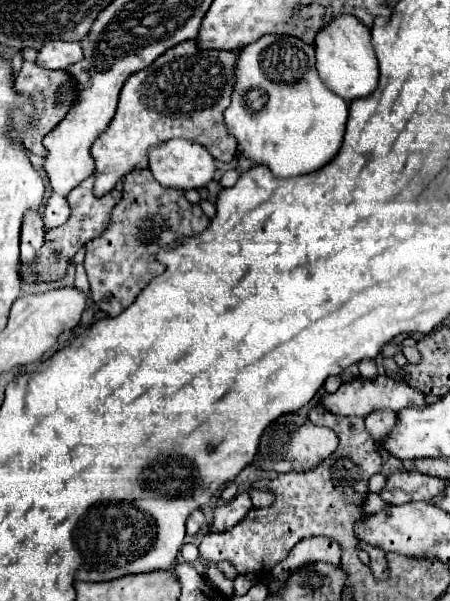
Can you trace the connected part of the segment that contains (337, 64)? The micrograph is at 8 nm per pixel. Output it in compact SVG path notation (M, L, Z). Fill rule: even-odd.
M338 16L334 18L314 42L316 48L316 70L322 78L322 82L344 98L346 102L366 98L370 96L378 86L378 60L370 42L370 30L354 16Z

